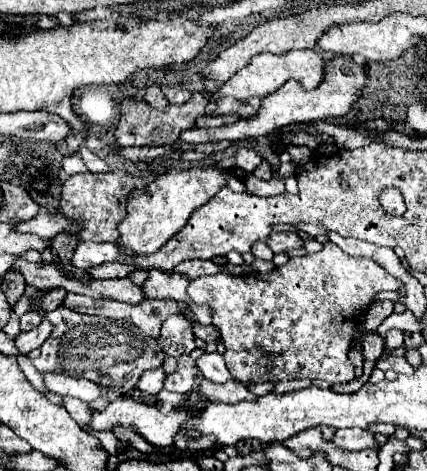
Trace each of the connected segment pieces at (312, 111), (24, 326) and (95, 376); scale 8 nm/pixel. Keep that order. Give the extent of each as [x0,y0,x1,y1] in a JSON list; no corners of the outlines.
[[182,55,368,143],[20,311,43,331],[32,307,164,395]]

